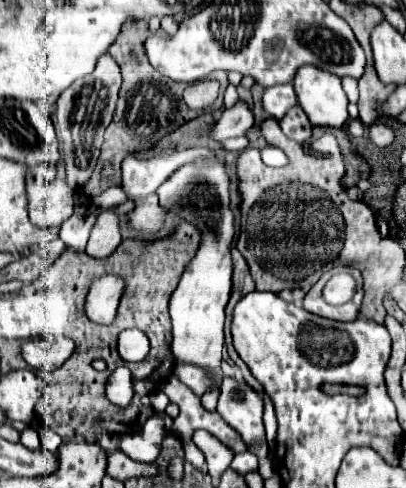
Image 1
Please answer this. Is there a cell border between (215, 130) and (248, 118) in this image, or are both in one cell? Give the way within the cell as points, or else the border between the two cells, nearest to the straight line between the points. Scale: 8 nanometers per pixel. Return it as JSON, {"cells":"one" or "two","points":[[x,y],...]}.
{"cells":"one","points":[[242,125]]}

